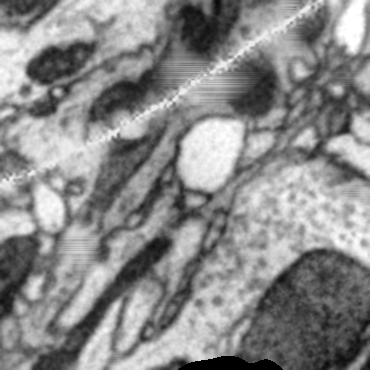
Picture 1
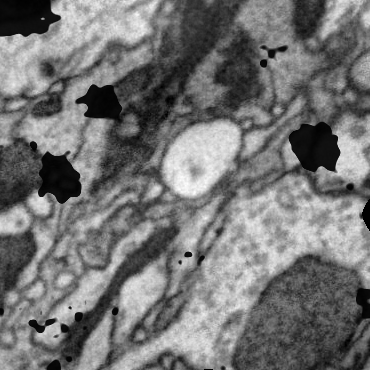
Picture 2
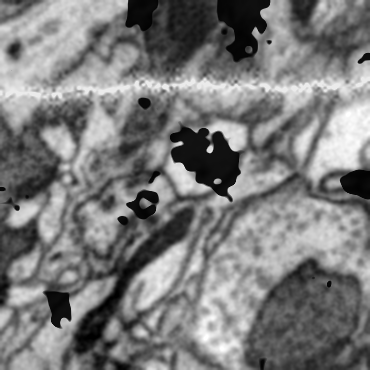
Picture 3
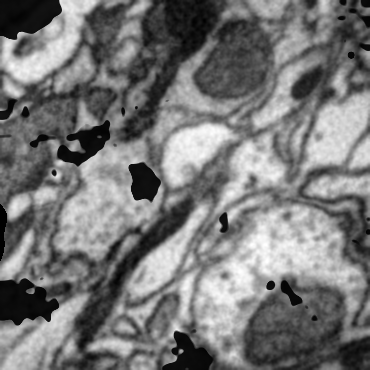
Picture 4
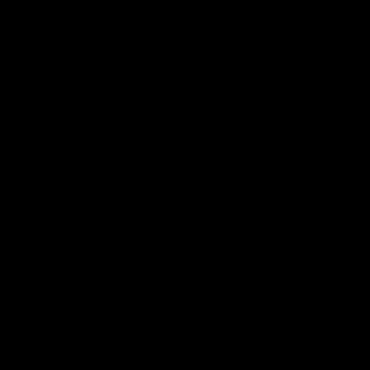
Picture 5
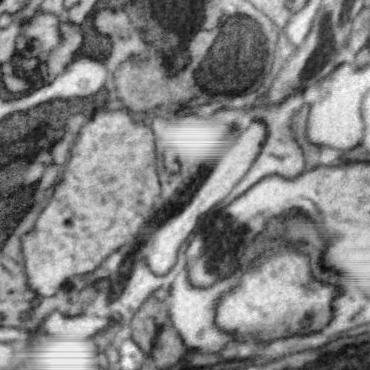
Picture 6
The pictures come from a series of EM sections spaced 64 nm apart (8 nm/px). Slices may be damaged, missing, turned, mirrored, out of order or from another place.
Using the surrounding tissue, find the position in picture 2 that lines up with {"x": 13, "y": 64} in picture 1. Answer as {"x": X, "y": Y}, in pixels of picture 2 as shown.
{"x": 18, "y": 62}

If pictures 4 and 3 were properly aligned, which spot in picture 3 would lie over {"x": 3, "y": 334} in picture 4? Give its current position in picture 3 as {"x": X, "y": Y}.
{"x": 9, "y": 333}

